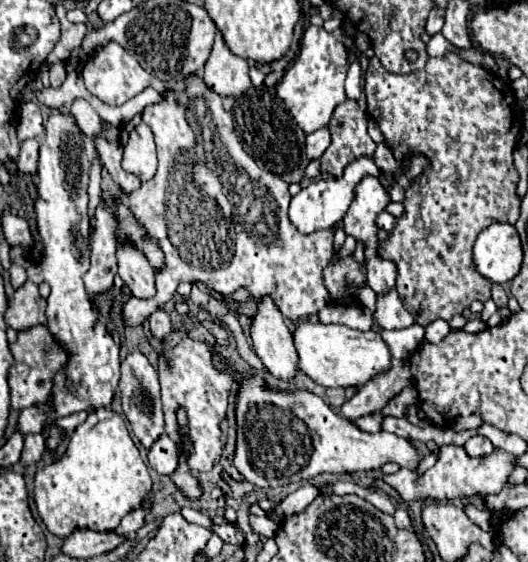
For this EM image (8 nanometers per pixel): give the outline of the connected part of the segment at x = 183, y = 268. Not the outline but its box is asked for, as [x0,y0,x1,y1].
[120,75,334,325]

